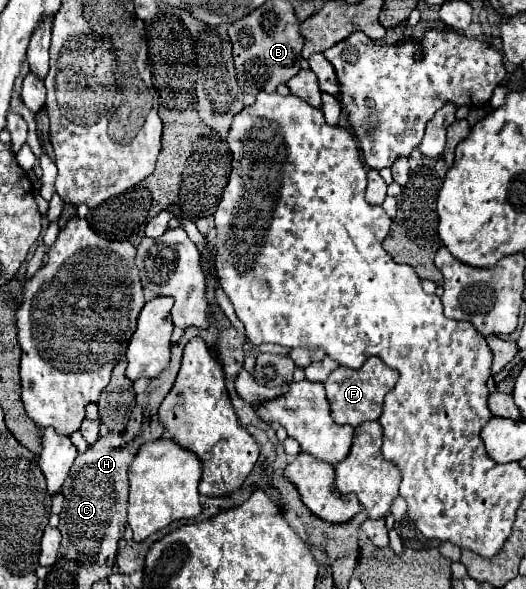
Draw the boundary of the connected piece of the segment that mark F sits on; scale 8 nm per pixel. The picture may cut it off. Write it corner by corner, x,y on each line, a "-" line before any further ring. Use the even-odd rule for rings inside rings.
369,357
361,369
349,369
339,365
323,383
327,391
327,401
333,411
333,419
339,425
361,425
365,421
375,421
381,415
383,397
395,387
399,379
399,373
391,367
387,367
379,357

